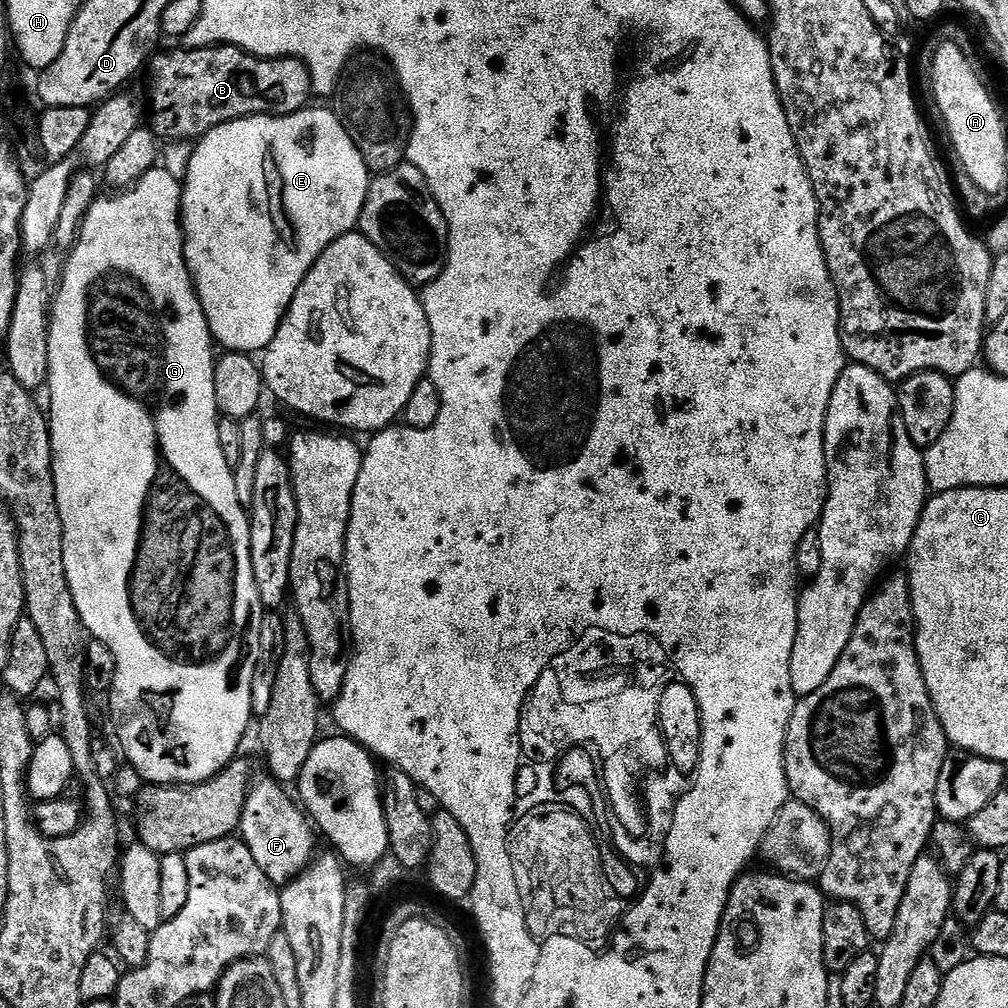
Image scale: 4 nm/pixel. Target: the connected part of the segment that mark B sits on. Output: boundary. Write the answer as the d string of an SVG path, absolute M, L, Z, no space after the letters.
M217 44L215 48L190 48L177 46L173 52L164 52L153 55L150 60L152 68L152 81L148 84L148 100L152 103L152 121L150 127L157 141L164 140L189 140L195 141L197 138L207 134L210 129L217 128L220 124L225 124L231 120L241 120L244 116L285 116L300 112L309 103L308 96L313 95L312 79L308 73L308 68L300 60L285 58L283 60L265 60L259 56L251 56L249 52L244 52L241 48L235 48L229 44Z

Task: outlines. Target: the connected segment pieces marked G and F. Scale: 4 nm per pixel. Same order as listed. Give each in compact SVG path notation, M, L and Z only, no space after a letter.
M157 166L130 190L104 195L97 195L84 214L76 243L64 261L64 273L58 281L60 289L55 289L51 297L48 322L46 417L52 439L52 481L62 518L66 578L85 633L93 641L101 640L116 659L116 673L112 676L112 720L120 727L119 747L123 755L128 755L129 762L145 776L148 784L205 784L237 759L240 739L247 734L248 723L254 720L251 683L260 652L259 626L266 609L258 598L254 566L250 563L252 521L249 509L238 502L234 490L236 473L222 455L222 446L218 446L220 420L214 398L214 370L218 356L212 353L212 331L184 258L181 181L163 166Z
M271 778L263 779L257 779L249 787L246 806L242 810L238 832L244 844L250 850L250 854L254 854L254 862L258 862L258 866L262 866L266 878L270 878L272 883L277 886L283 886L294 877L300 875L312 863L314 853L317 851L316 840L312 837L314 828L310 823L309 817L302 811L301 805L294 802L294 800L292 804L291 798L284 793L287 791L281 785Z

